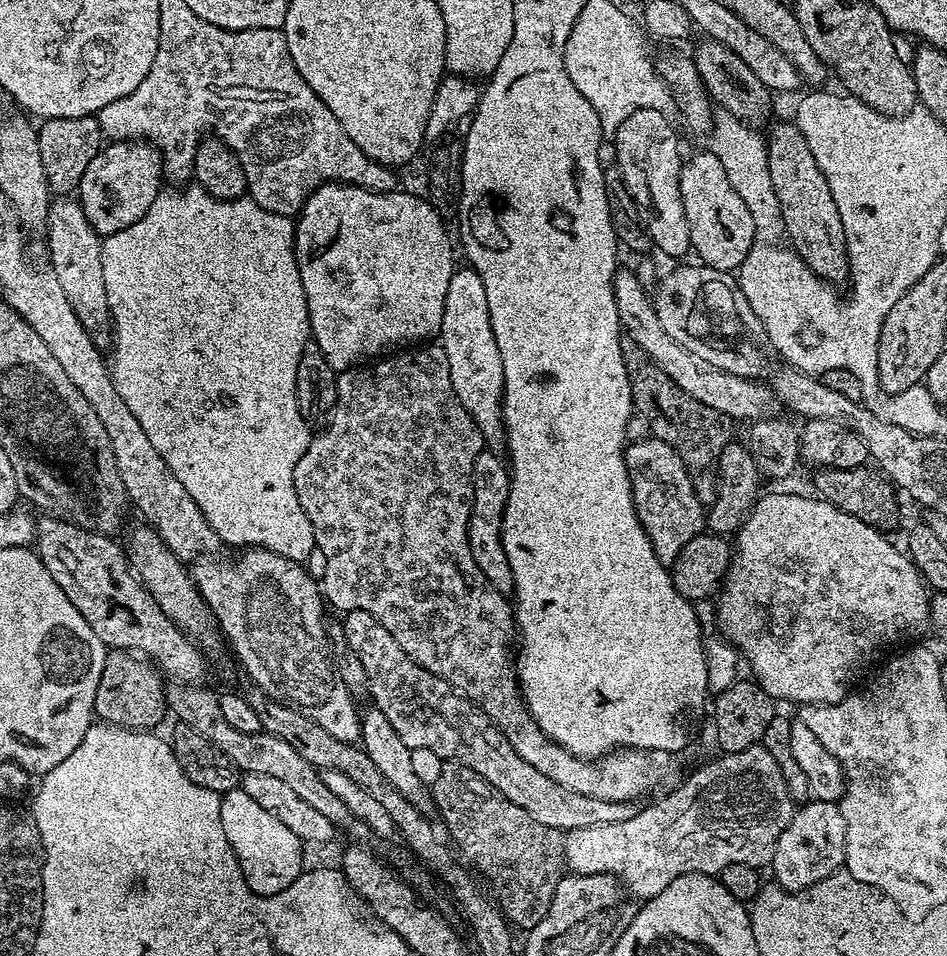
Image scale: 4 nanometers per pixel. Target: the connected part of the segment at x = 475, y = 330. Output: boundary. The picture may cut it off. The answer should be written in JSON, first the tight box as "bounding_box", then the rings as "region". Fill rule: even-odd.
{"bounding_box":[439,266,505,448],"region":[[[470,266],[455,269],[450,278],[439,330],[440,347],[450,367],[451,386],[463,408],[475,422],[483,441],[496,448],[504,440],[503,397],[505,375],[502,358],[490,324],[486,288],[481,276]],[[489,443],[489,444],[488,444]]]}

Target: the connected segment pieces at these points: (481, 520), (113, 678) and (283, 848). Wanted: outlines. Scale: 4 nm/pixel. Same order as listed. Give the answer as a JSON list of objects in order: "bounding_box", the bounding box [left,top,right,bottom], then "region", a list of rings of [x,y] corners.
[{"bounding_box":[468,450,512,586],"region":[[[481,450],[474,462],[472,471],[472,509],[468,523],[468,541],[470,552],[474,554],[474,562],[478,562],[478,570],[486,574],[486,578],[497,586],[504,586],[511,581],[512,571],[506,558],[506,550],[500,537],[500,523],[504,517],[504,503],[508,497],[510,473],[505,461],[495,456],[492,450]]]},{"bounding_box":[95,650,166,730],"region":[[[112,650],[104,657],[102,678],[98,678],[95,715],[105,724],[137,730],[159,729],[160,719],[166,716],[166,684],[161,673],[147,659],[123,650]]]},{"bounding_box":[220,786,305,896],"region":[[[237,786],[234,790],[221,795],[220,817],[222,818],[222,830],[226,830],[226,842],[230,842],[236,860],[240,863],[244,881],[247,882],[251,892],[257,892],[259,896],[273,896],[295,884],[301,872],[305,871],[305,845],[284,823],[278,822],[274,814],[269,814],[262,806],[258,806],[258,802],[254,802],[254,798],[250,798],[250,794],[246,794],[243,787]]]}]

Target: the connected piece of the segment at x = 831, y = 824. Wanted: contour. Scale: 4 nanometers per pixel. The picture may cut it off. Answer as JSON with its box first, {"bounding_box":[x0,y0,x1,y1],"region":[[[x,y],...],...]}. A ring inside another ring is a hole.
{"bounding_box":[770,799,846,892],"region":[[[809,799],[793,811],[790,822],[776,840],[774,858],[770,865],[775,883],[788,892],[809,888],[810,882],[822,882],[830,874],[841,871],[844,864],[846,822],[839,803],[831,804]]]}

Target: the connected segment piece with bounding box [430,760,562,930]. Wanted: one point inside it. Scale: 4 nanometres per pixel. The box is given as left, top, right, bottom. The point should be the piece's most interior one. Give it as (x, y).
(521, 859)

